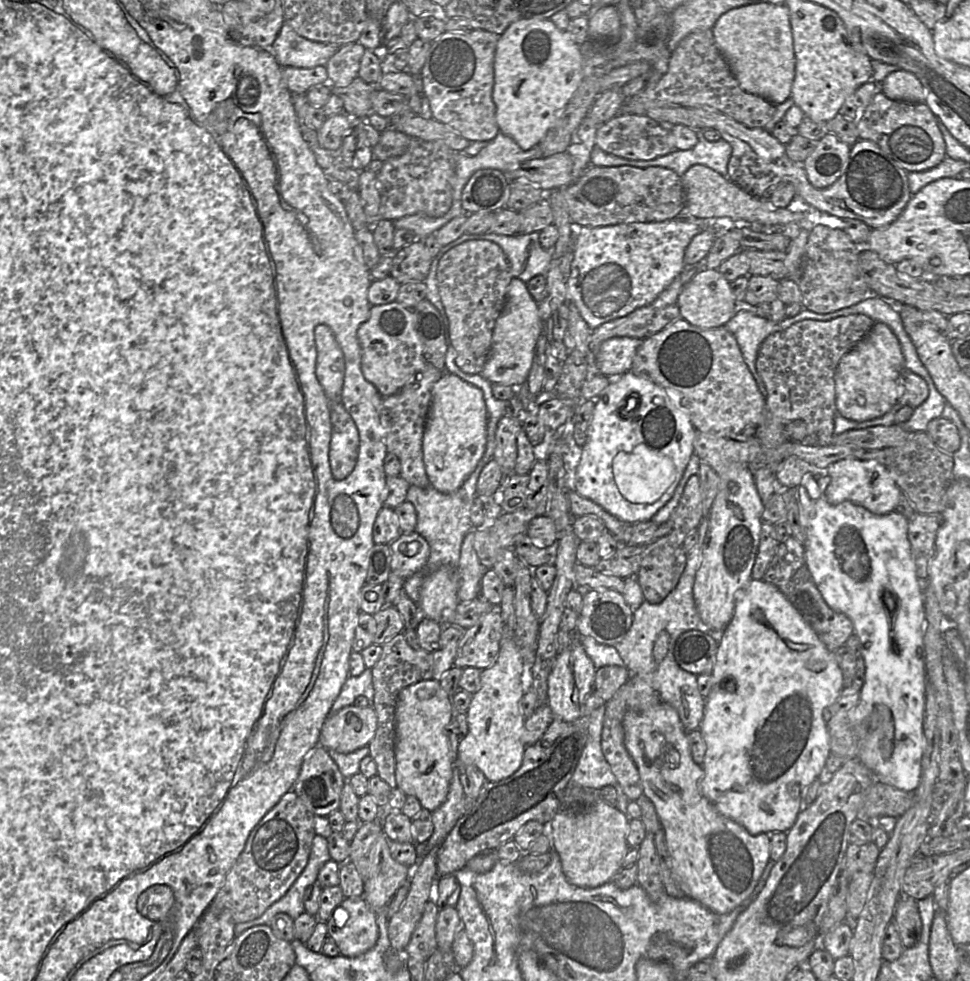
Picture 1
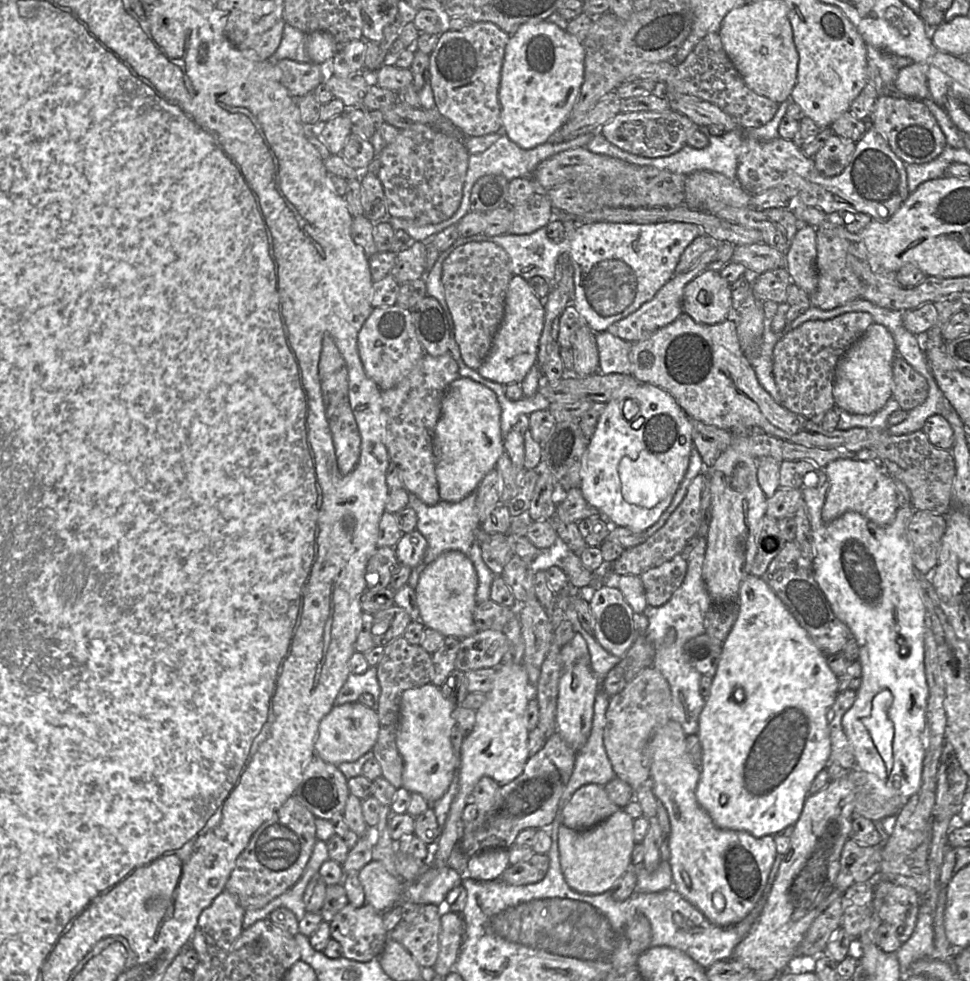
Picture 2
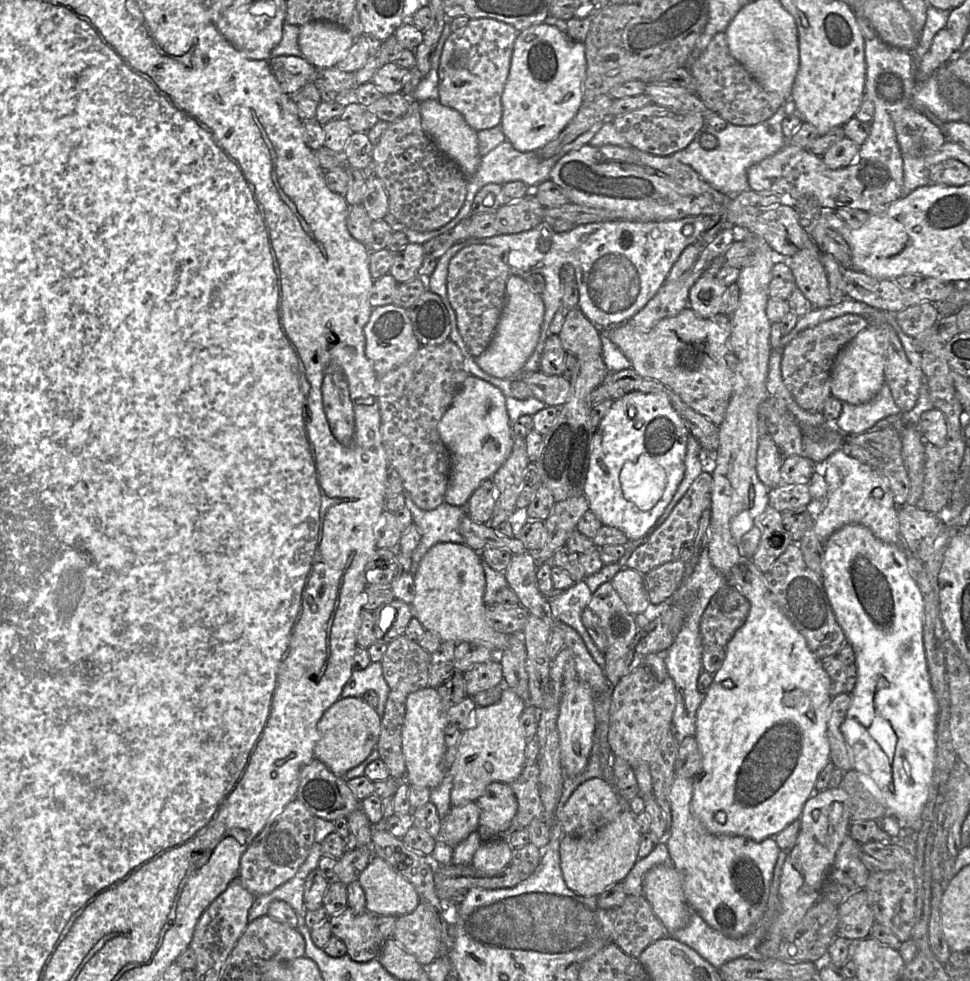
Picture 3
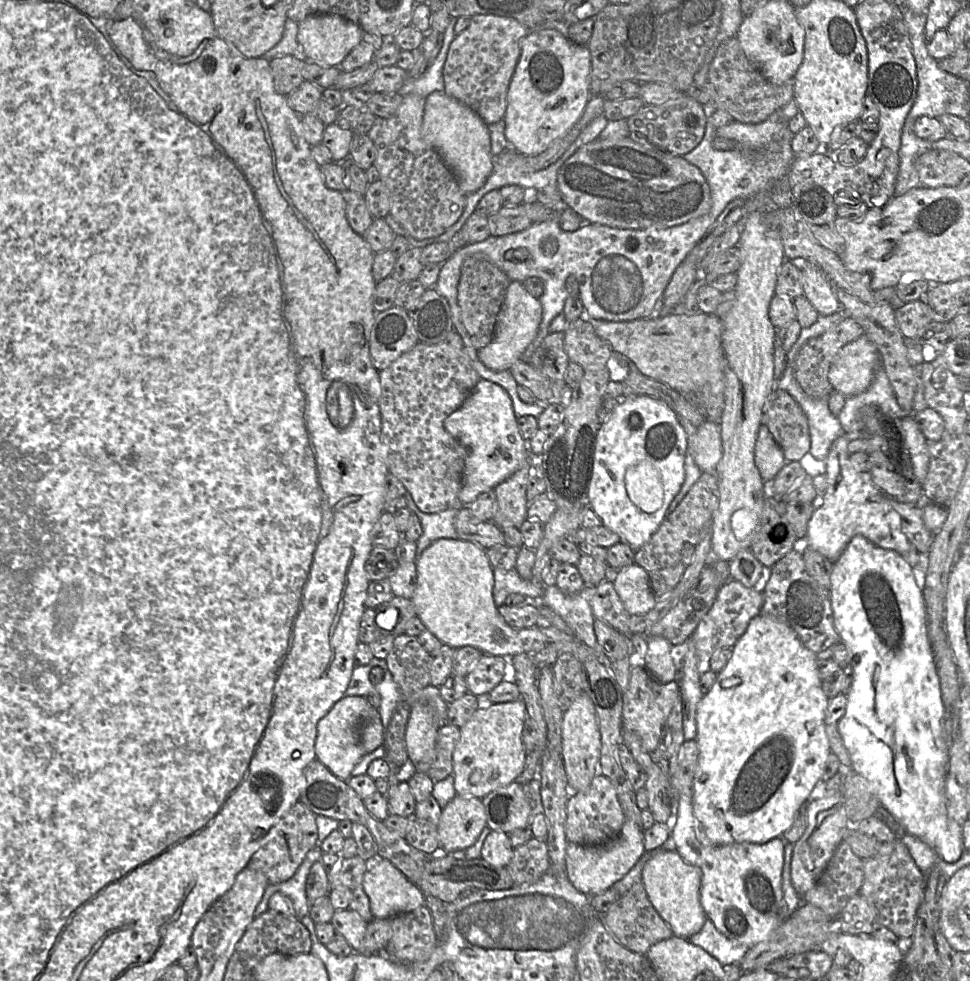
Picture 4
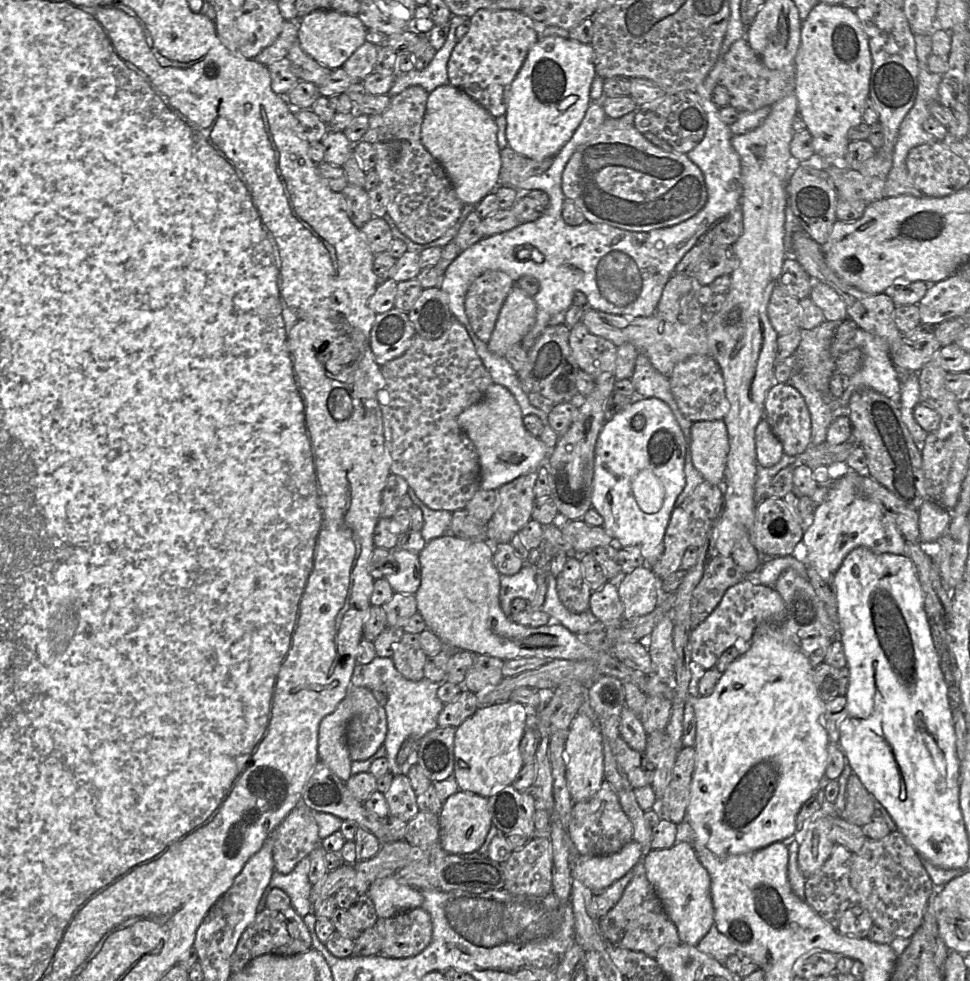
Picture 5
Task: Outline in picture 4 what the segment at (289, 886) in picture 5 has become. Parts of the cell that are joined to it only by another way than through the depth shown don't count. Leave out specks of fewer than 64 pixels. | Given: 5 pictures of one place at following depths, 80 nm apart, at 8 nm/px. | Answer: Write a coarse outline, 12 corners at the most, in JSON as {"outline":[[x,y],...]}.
{"outline":[[318,847],[309,851],[287,881],[268,884],[254,917],[268,909],[274,893],[289,897],[298,919],[309,914],[306,880],[321,858]]}

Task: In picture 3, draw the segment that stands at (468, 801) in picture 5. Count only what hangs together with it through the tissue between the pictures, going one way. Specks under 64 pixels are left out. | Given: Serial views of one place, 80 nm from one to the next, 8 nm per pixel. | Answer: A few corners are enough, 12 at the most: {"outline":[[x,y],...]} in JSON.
{"outline":[[475,802],[451,807],[436,840],[454,847],[479,827]]}

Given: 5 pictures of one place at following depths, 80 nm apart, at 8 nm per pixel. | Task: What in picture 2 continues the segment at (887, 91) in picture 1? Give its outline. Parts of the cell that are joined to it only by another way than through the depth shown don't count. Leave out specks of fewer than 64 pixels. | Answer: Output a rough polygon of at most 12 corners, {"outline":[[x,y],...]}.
{"outline":[[928,65],[901,68],[894,89],[902,96],[929,97]]}

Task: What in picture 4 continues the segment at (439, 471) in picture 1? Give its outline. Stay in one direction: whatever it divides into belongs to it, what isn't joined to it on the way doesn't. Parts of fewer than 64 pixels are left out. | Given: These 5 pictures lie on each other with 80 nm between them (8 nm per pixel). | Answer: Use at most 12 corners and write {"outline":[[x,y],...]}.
{"outline":[[481,378],[444,427],[466,449],[460,504],[526,460],[512,400]]}

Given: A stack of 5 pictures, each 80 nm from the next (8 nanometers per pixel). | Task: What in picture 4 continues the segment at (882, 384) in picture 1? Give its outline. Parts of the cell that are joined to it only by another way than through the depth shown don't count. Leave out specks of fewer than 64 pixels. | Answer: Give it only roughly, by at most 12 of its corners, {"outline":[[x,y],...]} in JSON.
{"outline":[[863,334],[838,351],[828,380],[846,397],[867,390],[880,354]]}

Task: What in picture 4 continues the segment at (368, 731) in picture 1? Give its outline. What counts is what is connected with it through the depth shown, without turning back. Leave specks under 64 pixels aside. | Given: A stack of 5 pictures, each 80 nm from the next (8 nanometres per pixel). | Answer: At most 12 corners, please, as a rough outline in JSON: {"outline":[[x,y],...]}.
{"outline":[[345,695],[318,721],[316,759],[341,780],[366,754],[372,705]]}

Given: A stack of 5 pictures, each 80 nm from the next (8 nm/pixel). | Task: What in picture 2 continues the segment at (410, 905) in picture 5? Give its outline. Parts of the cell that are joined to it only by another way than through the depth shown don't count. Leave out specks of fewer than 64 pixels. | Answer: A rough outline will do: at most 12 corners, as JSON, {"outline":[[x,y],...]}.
{"outline":[[371,860],[358,872],[365,902],[384,912],[403,900],[401,878]]}

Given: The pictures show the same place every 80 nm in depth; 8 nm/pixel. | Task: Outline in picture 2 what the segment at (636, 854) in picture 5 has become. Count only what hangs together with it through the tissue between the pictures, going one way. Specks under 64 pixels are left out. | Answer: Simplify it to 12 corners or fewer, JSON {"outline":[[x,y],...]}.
{"outline":[[622,809],[585,830],[561,824],[567,885],[609,891],[632,868],[634,819]]}

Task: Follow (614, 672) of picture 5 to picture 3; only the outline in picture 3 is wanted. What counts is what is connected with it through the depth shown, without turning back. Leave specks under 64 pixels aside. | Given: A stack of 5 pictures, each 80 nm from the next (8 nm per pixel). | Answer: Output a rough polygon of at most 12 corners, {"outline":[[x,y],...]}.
{"outline":[[435,544],[410,605],[442,642],[499,654],[486,621],[480,552]]}

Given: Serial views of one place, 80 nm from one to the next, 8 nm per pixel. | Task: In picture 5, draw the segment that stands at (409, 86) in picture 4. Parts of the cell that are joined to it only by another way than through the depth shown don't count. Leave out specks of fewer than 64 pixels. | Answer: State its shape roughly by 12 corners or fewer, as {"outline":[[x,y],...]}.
{"outline":[[452,14],[444,45],[423,70],[396,73],[387,94],[421,86],[428,93],[448,84],[447,64],[466,19]]}

